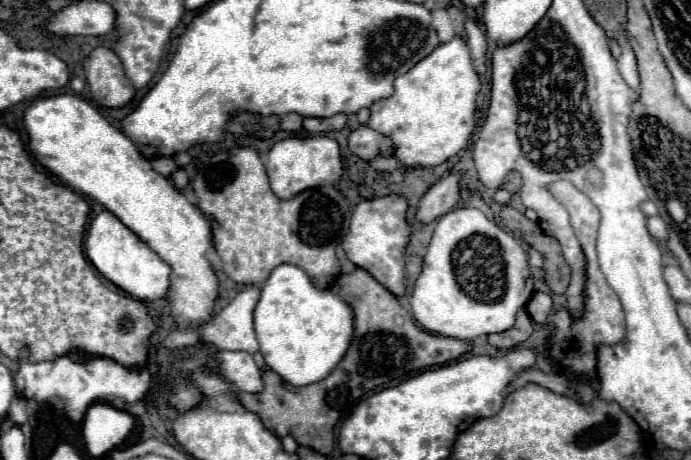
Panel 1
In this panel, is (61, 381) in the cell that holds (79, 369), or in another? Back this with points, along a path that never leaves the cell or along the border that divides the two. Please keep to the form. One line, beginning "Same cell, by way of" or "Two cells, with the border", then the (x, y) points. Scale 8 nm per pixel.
Same cell, by way of (72, 383)

